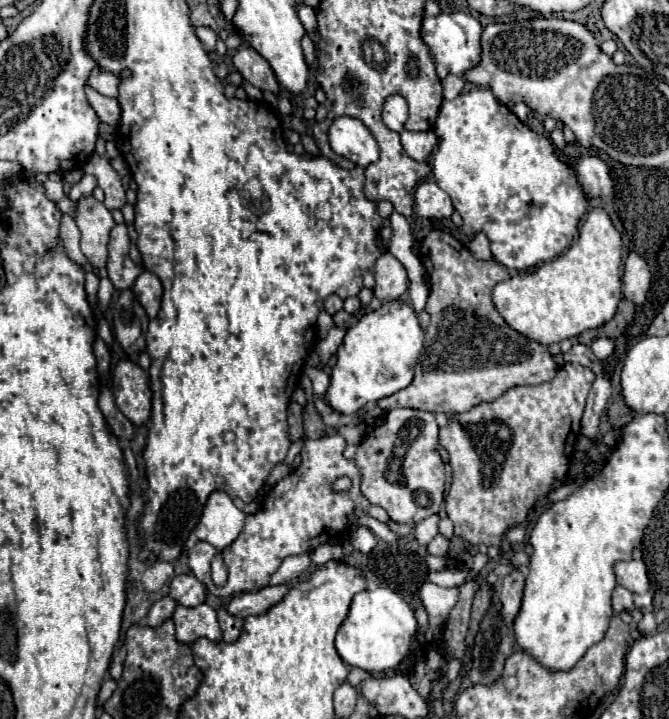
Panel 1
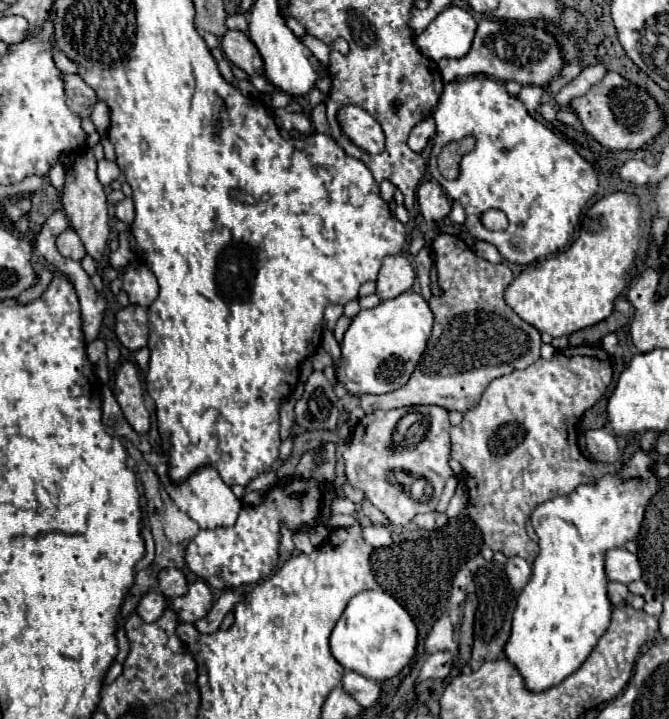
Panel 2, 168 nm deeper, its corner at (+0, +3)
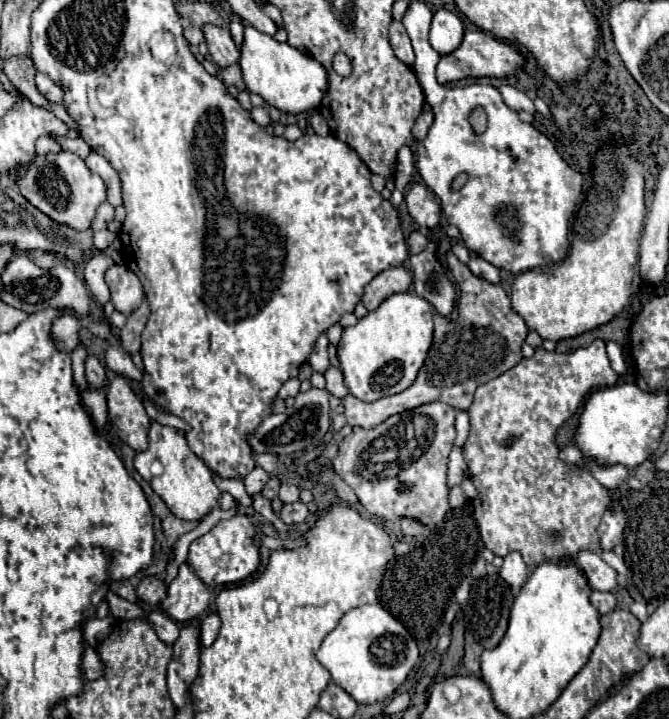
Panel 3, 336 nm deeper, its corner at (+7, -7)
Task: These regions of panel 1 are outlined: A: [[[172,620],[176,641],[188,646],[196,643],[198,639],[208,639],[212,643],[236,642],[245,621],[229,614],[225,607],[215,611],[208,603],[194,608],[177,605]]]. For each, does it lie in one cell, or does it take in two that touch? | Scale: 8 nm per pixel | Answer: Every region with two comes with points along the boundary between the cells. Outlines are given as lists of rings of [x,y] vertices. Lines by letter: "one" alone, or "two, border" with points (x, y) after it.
A: two, border (217, 611), (217, 622), (223, 640)

